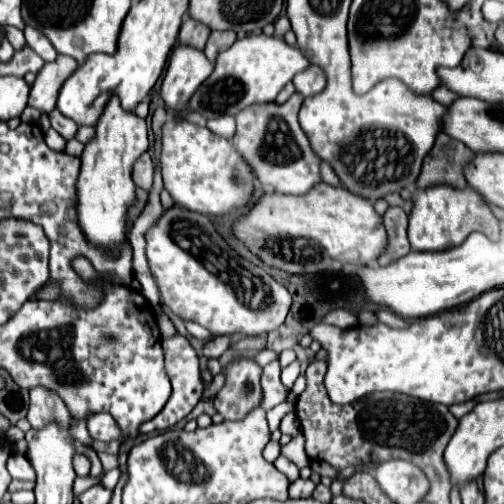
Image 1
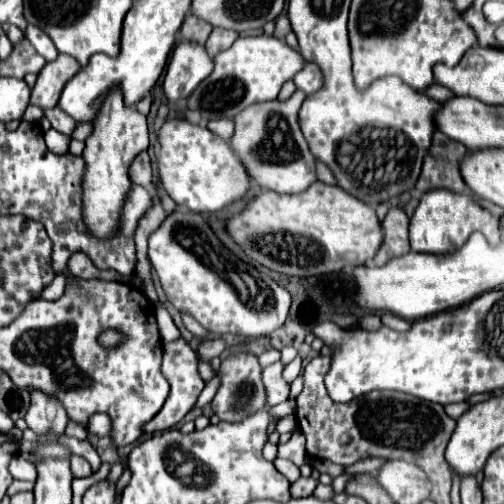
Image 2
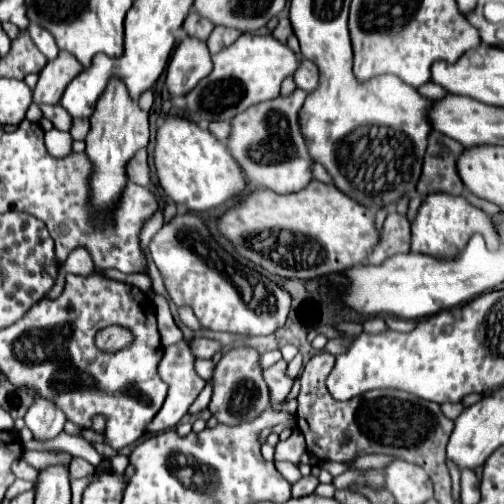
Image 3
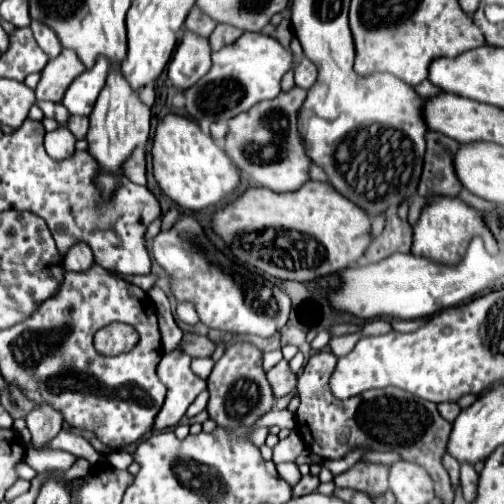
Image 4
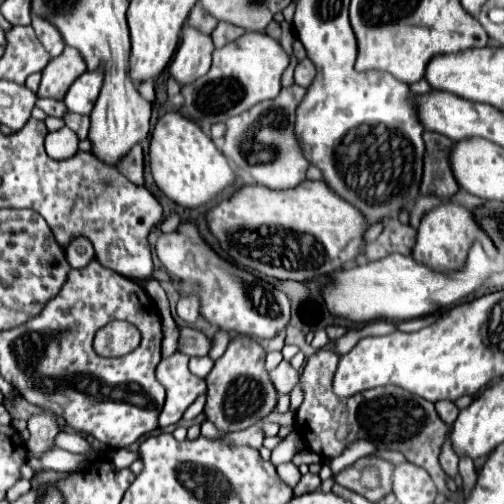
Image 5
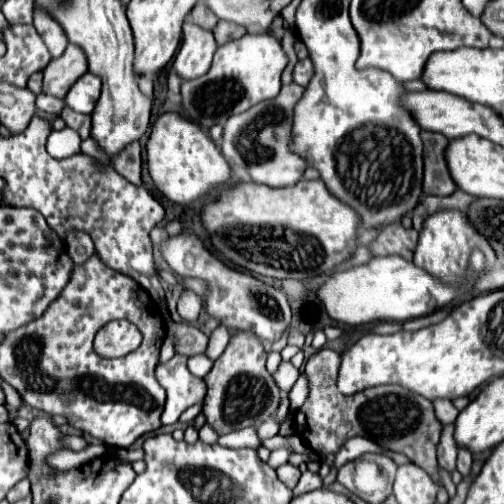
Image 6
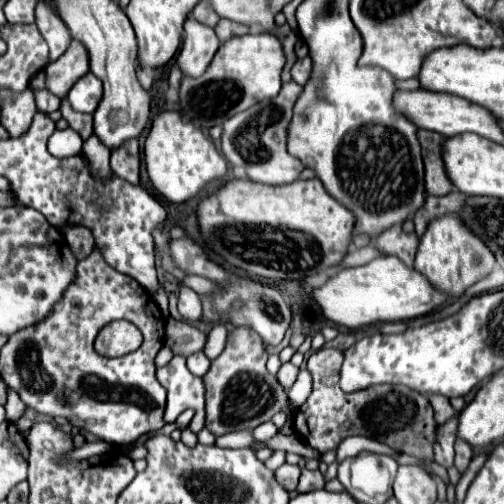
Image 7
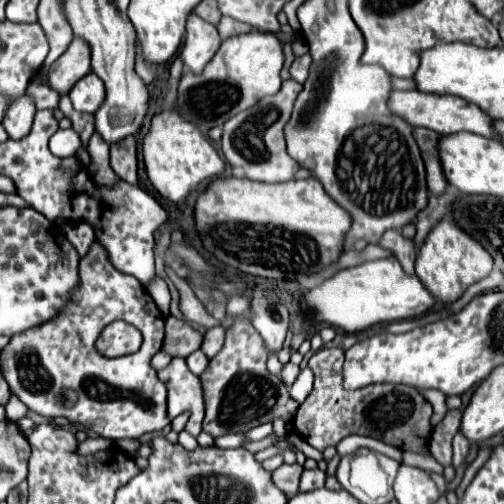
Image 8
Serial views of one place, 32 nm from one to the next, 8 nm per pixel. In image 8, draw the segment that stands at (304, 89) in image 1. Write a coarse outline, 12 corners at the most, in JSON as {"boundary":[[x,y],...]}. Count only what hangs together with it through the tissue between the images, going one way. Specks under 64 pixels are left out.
{"boundary":[[310,54],[294,58],[290,76],[304,84],[310,68]]}

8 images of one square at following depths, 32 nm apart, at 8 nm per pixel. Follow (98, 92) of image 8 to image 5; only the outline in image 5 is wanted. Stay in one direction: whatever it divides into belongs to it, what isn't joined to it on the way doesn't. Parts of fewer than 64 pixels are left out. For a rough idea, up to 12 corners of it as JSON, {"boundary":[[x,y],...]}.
{"boundary":[[84,72],[64,104],[90,114],[102,88],[102,72]]}

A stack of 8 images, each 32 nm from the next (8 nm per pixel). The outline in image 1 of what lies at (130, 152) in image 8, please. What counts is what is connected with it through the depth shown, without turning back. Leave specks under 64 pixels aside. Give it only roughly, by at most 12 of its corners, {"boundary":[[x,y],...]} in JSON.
{"boundary":[[148,152],[132,166],[136,186],[152,188],[152,158]]}

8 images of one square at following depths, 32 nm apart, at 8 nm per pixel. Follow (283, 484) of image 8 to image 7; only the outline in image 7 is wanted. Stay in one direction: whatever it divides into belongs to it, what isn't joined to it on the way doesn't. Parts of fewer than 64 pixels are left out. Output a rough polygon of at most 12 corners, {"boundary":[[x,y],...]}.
{"boundary":[[282,464],[276,472],[276,482],[296,494],[300,466]]}

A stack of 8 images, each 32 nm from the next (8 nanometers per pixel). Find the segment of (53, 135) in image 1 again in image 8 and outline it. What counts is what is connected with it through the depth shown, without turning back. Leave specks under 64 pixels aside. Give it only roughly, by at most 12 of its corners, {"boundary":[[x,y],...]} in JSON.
{"boundary":[[58,130],[50,138],[50,152],[58,158],[74,156],[80,136]]}

